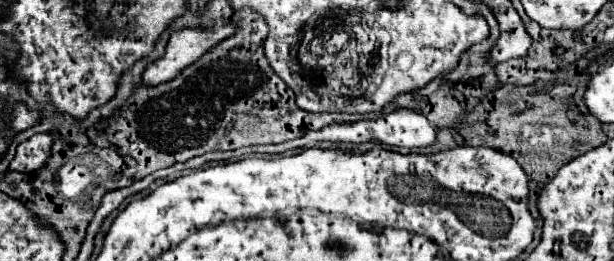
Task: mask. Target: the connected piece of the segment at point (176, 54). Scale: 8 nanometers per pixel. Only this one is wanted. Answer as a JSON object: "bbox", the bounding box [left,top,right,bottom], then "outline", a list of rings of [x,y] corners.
{"bbox":[142,25,236,85],"outline":[[[234,25],[226,27],[210,27],[210,31],[202,27],[184,27],[182,31],[174,31],[168,39],[164,57],[146,65],[142,73],[144,85],[160,85],[162,81],[170,81],[182,73],[188,65],[198,61],[204,53],[214,49],[226,37],[232,37],[236,31]]]}

